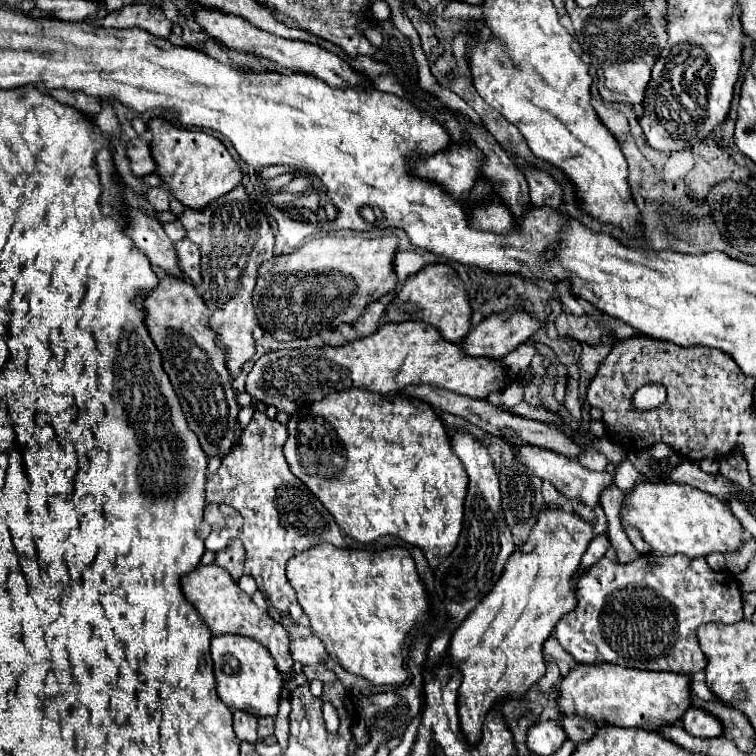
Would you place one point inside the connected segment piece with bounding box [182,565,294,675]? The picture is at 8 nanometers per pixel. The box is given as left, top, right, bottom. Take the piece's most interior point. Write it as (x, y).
(226, 608)

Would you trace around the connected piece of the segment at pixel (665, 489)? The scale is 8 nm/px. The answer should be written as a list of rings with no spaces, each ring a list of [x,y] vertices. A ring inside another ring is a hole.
[[[636,483],[634,491],[624,495],[622,523],[638,527],[654,555],[682,553],[698,559],[710,553],[736,553],[744,543],[744,527],[726,503],[682,483]]]

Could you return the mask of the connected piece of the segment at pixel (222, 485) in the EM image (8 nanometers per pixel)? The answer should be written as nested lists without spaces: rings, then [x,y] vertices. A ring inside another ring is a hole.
[[[256,411],[252,421],[248,423],[248,427],[244,429],[244,435],[240,437],[240,447],[236,447],[236,451],[232,451],[232,455],[228,455],[228,459],[222,461],[222,467],[214,475],[208,475],[205,489],[206,504],[226,503],[232,505],[244,517],[244,525],[238,531],[238,539],[242,541],[244,551],[246,551],[244,575],[254,577],[258,589],[268,595],[270,605],[284,613],[288,611],[288,605],[292,601],[296,601],[294,589],[292,589],[290,581],[286,579],[288,559],[314,547],[320,541],[328,541],[336,547],[346,547],[340,527],[336,525],[334,517],[324,509],[324,505],[316,499],[316,495],[312,495],[310,489],[296,475],[292,475],[292,471],[288,469],[288,463],[282,455],[282,445],[286,443],[286,437],[288,437],[288,431],[282,423],[278,423],[276,419],[268,419],[268,415],[262,411]]]

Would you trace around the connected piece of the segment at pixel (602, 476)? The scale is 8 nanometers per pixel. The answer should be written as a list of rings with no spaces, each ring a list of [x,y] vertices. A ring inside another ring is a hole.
[[[518,445],[516,451],[520,451],[518,453],[520,463],[524,463],[536,477],[540,477],[544,481],[550,481],[562,495],[566,495],[570,499],[580,499],[590,509],[594,509],[594,507],[600,505],[602,491],[614,483],[612,475],[584,469],[576,459],[568,459],[564,455],[556,455],[554,451],[544,451],[544,449],[532,447],[532,445]]]

